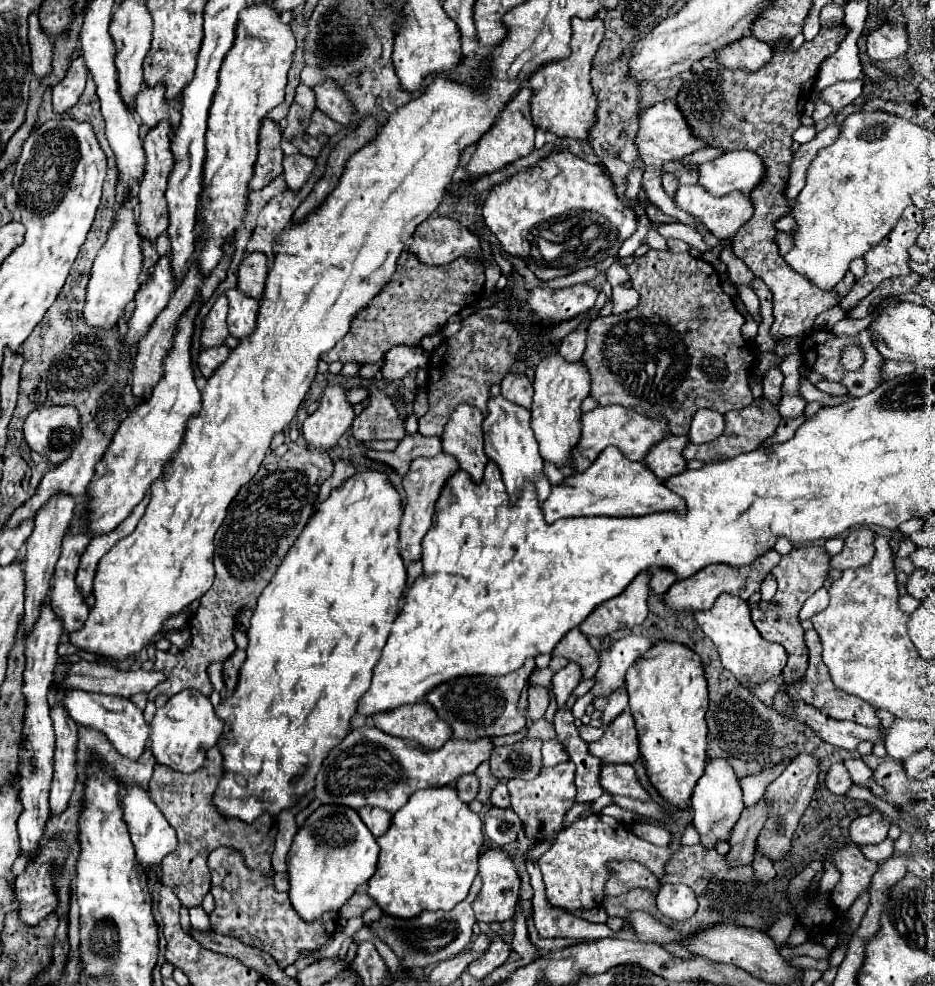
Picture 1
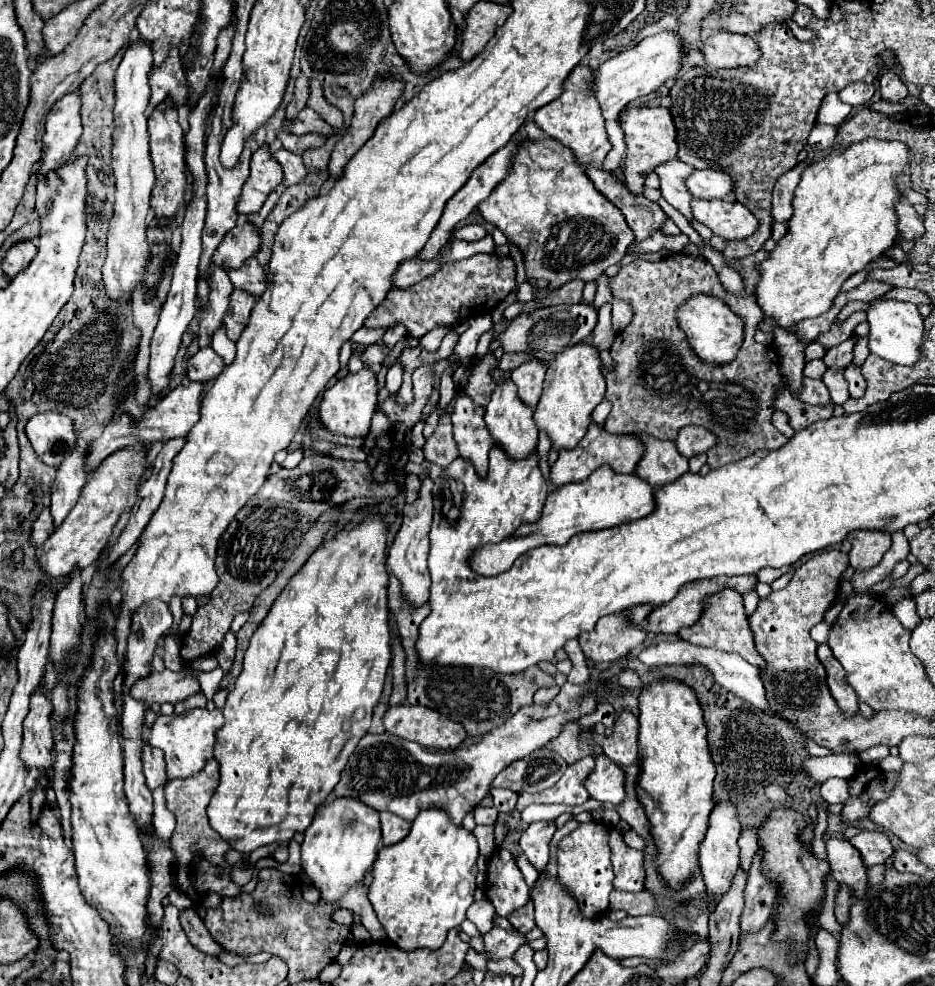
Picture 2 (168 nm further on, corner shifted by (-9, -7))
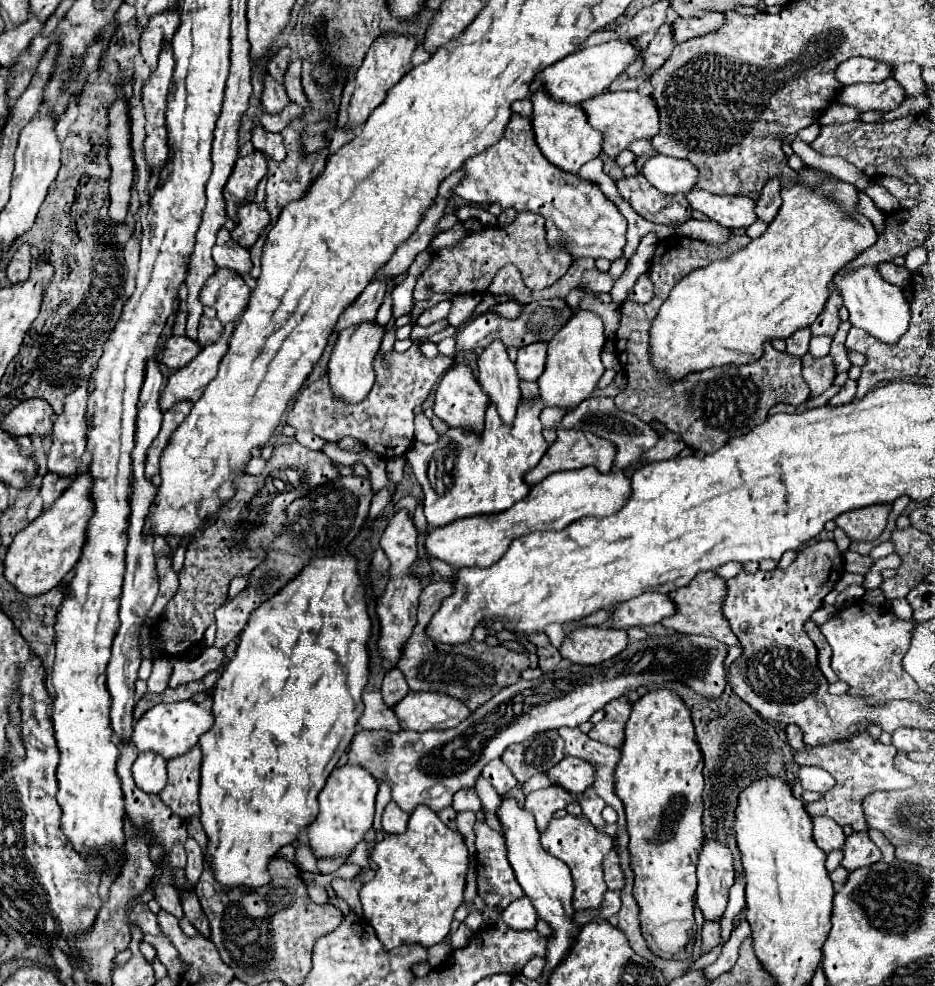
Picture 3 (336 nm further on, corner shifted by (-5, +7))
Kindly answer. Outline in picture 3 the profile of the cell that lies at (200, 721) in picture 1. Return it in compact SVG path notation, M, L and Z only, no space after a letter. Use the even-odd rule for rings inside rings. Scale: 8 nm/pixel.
M193 700L157 704L141 720L135 722L133 744L141 752L153 750L153 752L159 752L163 758L171 760L175 756L183 756L183 752L189 752L199 742L199 736L205 734L211 726L213 726L213 712L199 706Z

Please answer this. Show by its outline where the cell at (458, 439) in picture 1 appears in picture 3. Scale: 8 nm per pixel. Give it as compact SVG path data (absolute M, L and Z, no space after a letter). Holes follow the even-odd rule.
M455 364L453 368L449 368L445 372L445 376L439 382L439 388L435 392L433 412L435 412L435 416L443 418L451 428L465 428L465 430L471 430L475 434L481 434L487 406L489 406L489 398L481 390L471 368L465 364Z

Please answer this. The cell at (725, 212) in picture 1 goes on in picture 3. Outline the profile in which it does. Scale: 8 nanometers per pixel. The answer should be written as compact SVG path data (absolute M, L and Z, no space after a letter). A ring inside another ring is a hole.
M691 190L687 194L687 200L693 210L699 210L721 226L733 230L747 228L757 220L755 202L747 196L719 196L707 190Z

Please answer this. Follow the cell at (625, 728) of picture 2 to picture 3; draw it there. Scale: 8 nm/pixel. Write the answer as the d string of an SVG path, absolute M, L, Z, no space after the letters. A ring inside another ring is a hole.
M617 698L617 700L611 700L603 710L605 710L605 718L593 726L589 736L607 746L621 748L625 742L623 732L631 714L631 704L623 698Z

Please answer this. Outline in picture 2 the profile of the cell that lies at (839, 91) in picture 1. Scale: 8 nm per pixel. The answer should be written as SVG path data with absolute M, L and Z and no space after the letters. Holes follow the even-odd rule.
M851 82L847 84L841 92L839 92L839 98L855 108L861 108L861 106L867 106L871 96L875 94L875 86L873 84L865 84L865 82Z

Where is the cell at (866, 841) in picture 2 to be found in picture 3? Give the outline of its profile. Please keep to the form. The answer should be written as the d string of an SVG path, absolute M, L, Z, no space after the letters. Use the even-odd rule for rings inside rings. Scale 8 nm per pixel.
M853 832L851 836L847 836L843 854L845 858L841 866L845 866L851 872L861 866L871 866L881 860L881 850L875 846L875 842L869 838L867 832Z

